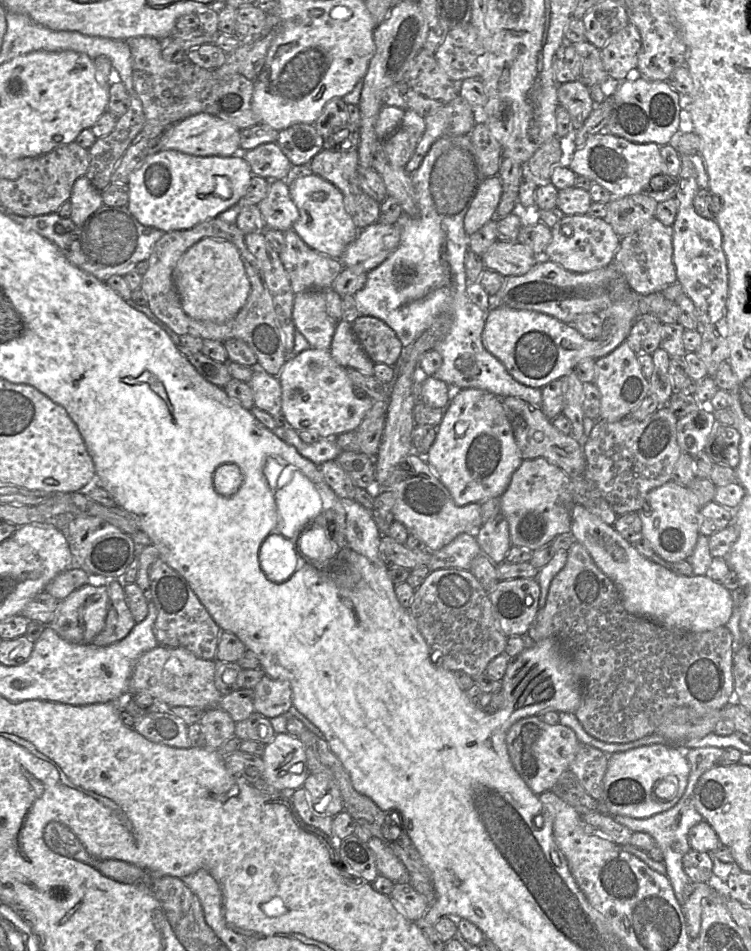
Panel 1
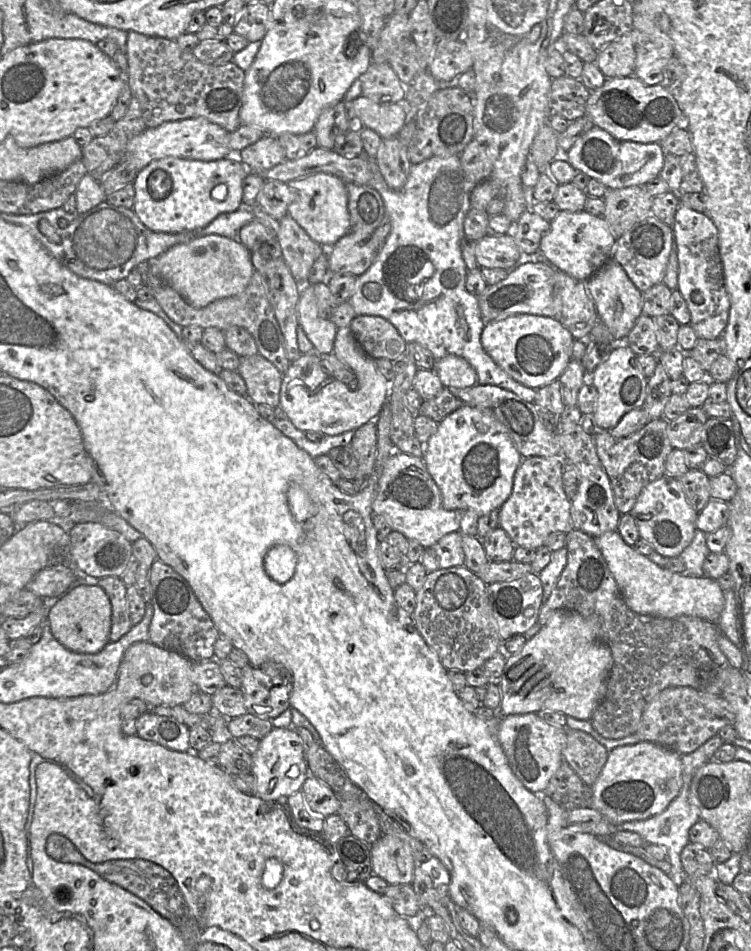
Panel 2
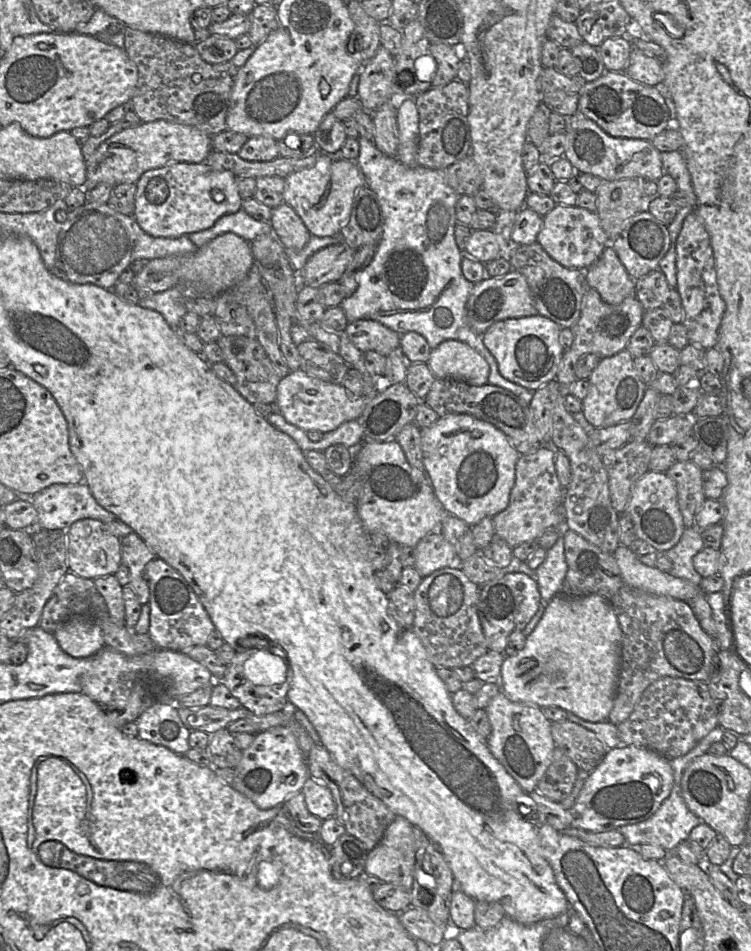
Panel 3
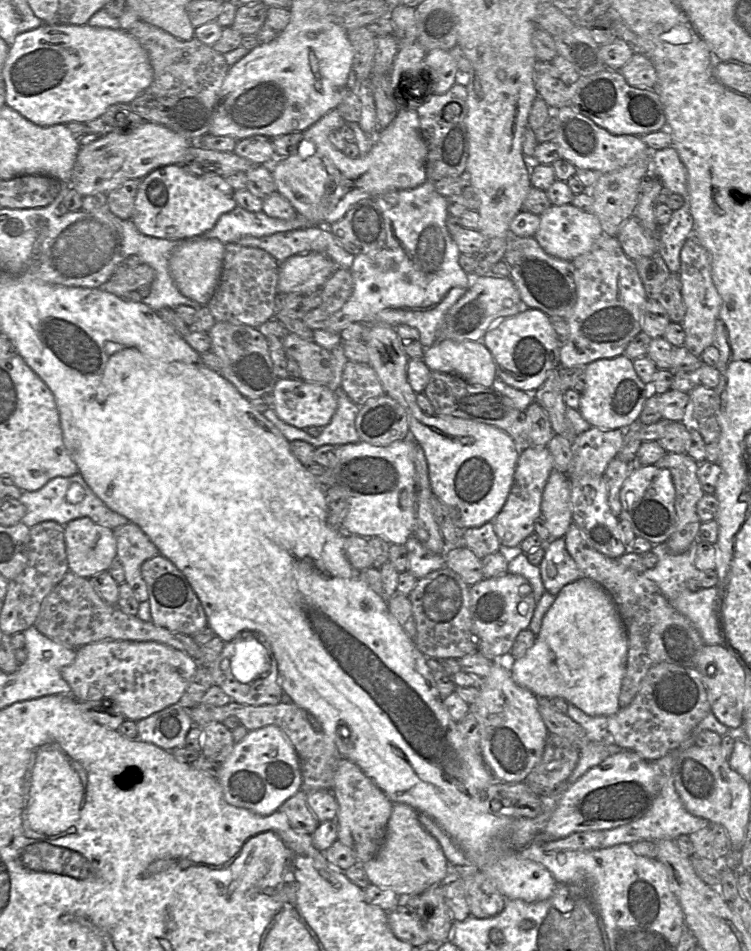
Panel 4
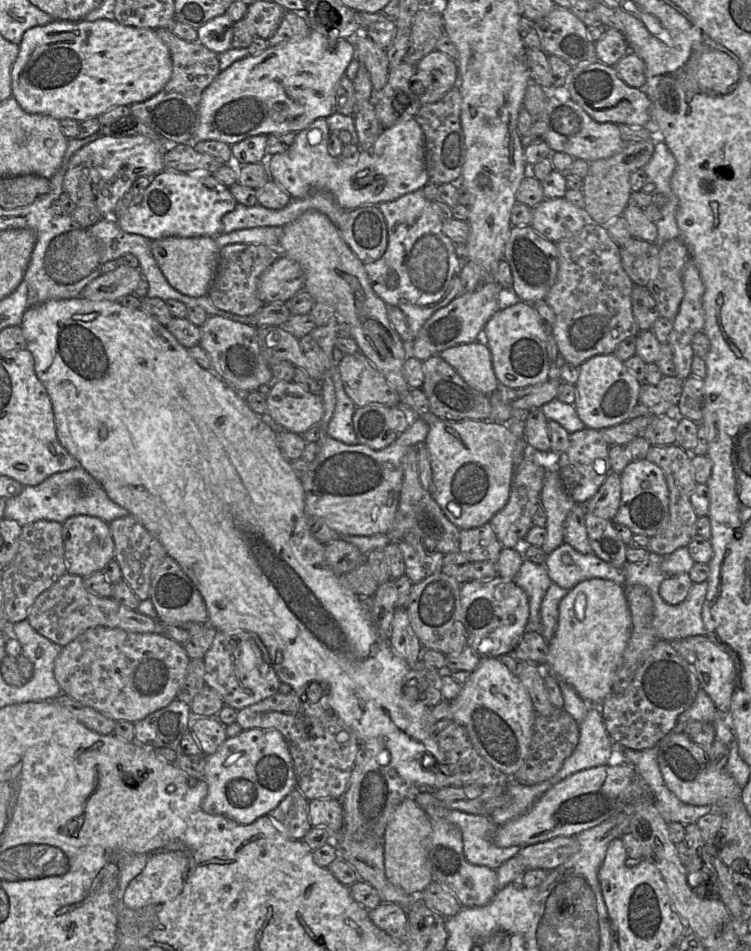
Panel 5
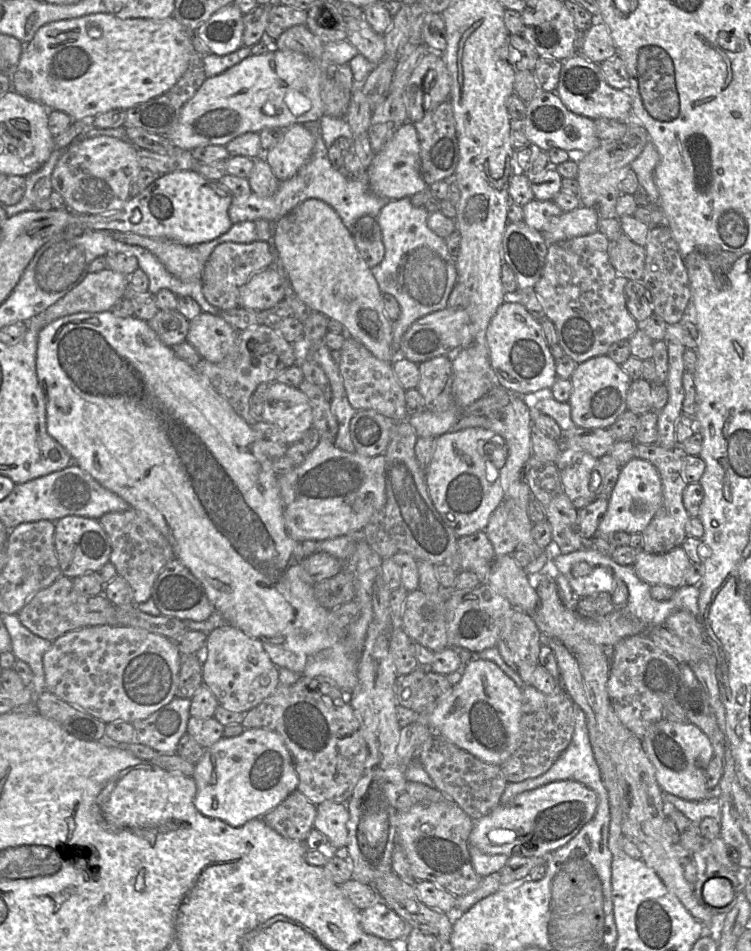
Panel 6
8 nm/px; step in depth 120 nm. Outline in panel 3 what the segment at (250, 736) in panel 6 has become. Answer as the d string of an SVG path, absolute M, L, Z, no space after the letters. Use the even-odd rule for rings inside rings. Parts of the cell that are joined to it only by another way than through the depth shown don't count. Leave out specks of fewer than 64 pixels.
M283 726L254 734L253 742L242 750L242 758L234 769L236 777L231 786L262 810L282 805L290 795L302 789L309 777L305 755L292 731Z

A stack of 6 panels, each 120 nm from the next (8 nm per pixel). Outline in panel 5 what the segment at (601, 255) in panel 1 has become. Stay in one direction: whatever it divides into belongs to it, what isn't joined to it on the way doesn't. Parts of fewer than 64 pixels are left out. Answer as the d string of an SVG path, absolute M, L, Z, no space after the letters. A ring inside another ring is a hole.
M544 199L532 208L531 226L544 238L556 243L569 238L585 225L595 223L584 208L579 208L567 199Z

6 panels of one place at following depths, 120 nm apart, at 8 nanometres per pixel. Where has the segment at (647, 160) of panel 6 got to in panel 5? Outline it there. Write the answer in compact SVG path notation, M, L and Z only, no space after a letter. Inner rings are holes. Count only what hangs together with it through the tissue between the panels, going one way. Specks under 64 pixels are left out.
M657 138L654 139L655 143L652 157L642 169L646 172L647 176L649 177L649 181L655 184L657 191L661 192L666 196L675 196L671 188L671 180L677 166L675 157L662 140Z

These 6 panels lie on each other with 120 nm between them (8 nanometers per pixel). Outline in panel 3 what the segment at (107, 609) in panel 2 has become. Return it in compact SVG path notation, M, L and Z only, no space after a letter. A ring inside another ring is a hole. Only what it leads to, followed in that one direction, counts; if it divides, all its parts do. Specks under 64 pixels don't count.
M72 617L53 633L60 648L75 658L89 658L104 647L99 626L88 617Z

